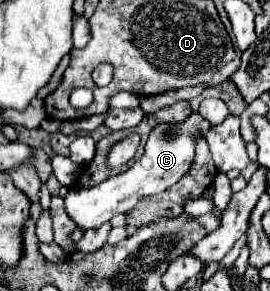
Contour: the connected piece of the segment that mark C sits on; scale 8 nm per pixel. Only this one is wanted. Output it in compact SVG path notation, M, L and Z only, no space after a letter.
M191 114L181 124L173 124L173 126L159 124L159 126L155 126L149 134L143 156L127 172L111 176L93 188L69 188L67 190L67 194L63 198L67 216L81 230L99 228L101 224L109 222L113 216L125 214L127 210L131 210L139 202L139 198L167 190L183 174L187 174L187 170L193 162L193 156L195 156L195 142L199 136L207 134L207 128L211 128L211 124L205 118L201 118L199 114Z

